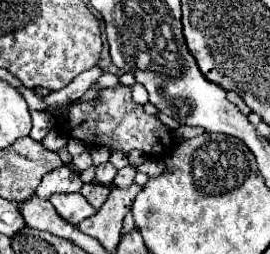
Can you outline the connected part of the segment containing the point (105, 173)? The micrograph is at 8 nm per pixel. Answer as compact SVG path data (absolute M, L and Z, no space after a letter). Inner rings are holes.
M103 163L103 165L99 165L97 171L95 171L95 181L97 181L97 183L103 183L103 185L111 185L115 175L117 175L117 169L115 169L111 163Z

